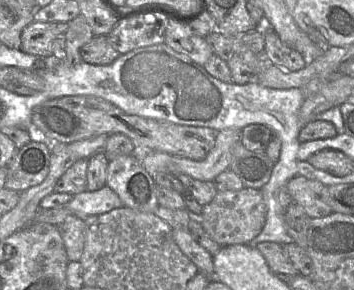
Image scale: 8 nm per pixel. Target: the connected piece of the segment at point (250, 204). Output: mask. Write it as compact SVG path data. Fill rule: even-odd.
M243 187L239 191L217 191L213 200L203 206L199 220L208 236L221 247L248 245L262 231L266 212L262 191Z

